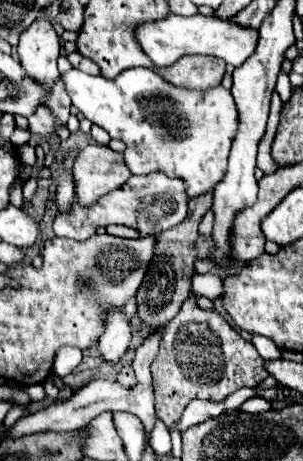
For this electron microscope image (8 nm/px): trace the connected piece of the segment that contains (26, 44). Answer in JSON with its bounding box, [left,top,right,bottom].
[18,19,60,91]

